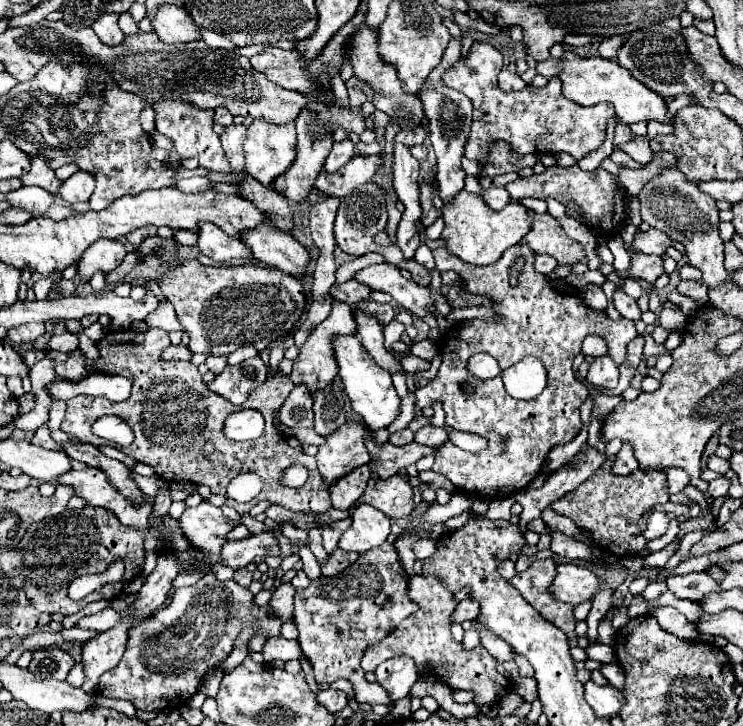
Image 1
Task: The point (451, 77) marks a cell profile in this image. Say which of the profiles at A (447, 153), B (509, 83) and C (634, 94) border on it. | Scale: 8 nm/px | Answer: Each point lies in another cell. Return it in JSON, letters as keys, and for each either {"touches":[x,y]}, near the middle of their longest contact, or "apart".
{"A":{"touches":[472,111]},"B":{"touches":[504,90]},"C":{"touches":[581,104]}}

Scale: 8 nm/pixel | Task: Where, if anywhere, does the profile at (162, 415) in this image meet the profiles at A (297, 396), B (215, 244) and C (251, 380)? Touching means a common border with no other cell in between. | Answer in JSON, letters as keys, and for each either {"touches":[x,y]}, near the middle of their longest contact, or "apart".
{"A":{"touches":[285,397]},"B":"apart","C":{"touches":[233,401]}}

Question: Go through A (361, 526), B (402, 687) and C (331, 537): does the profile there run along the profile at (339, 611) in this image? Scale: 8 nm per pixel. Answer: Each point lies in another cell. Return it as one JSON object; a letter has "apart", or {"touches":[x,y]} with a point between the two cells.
{"A":{"touches":[373,547]},"B":{"touches":[385,690]},"C":"apart"}

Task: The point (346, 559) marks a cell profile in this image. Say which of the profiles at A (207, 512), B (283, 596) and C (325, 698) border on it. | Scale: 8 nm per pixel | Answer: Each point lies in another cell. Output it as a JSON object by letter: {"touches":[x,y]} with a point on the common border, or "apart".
{"A":"apart","B":"apart","C":"apart"}

